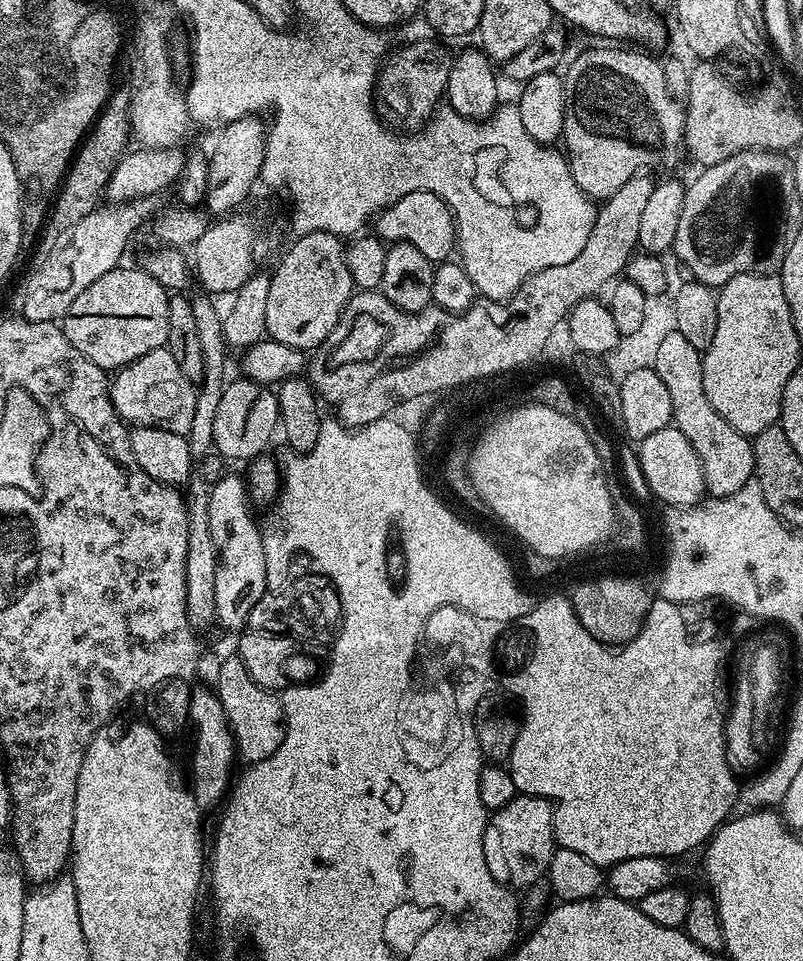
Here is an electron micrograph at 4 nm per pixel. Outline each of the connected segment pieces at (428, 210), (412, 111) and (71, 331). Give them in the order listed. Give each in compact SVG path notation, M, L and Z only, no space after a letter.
M418 190L398 198L398 202L394 202L375 217L375 224L375 235L381 241L409 244L434 262L447 261L451 257L448 255L457 251L456 218L448 208L448 203L433 192Z
M431 39L416 40L413 44L398 49L396 53L393 51L383 61L376 81L374 100L379 111L389 121L391 121L390 119L397 120L401 124L399 127L404 130L423 128L431 120L432 113L437 111L438 103L436 104L436 99L439 96L441 99L448 90L453 53L447 52L439 39Z
M143 267L111 268L102 278L93 280L70 306L68 313L62 317L62 327L66 338L90 362L105 370L119 370L124 365L142 358L142 354L150 354L150 350L163 348L168 342L168 297L170 292L160 285Z

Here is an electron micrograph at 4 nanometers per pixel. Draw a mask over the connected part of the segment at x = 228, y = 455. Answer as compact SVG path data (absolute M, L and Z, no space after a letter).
M247 378L239 379L225 383L221 402L215 411L212 447L228 460L251 462L267 449L264 447L271 442L275 432L277 435L280 407L271 387L255 384Z

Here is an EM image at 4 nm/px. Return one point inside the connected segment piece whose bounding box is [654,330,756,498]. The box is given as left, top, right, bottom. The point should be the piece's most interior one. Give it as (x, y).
(727, 457)

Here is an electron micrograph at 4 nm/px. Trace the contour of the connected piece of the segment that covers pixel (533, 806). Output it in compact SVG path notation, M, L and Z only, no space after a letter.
M517 794L492 816L496 824L500 824L500 836L504 836L504 852L508 852L508 864L512 864L512 876L520 880L520 890L531 889L548 875L550 858L558 847L552 825L552 805L552 801L544 796Z

